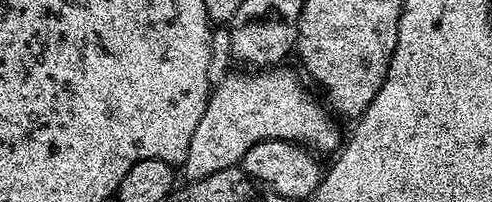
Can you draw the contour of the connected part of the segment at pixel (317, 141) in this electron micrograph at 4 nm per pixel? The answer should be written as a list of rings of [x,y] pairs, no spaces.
[[[285,67],[237,70],[241,72],[223,77],[218,84],[216,81],[209,94],[207,110],[203,110],[203,119],[191,138],[191,146],[187,146],[183,165],[186,181],[201,180],[219,170],[238,167],[247,150],[264,140],[286,140],[317,154],[333,154],[342,147],[343,135],[336,124],[338,121],[316,95],[313,97],[301,85],[302,77]]]

